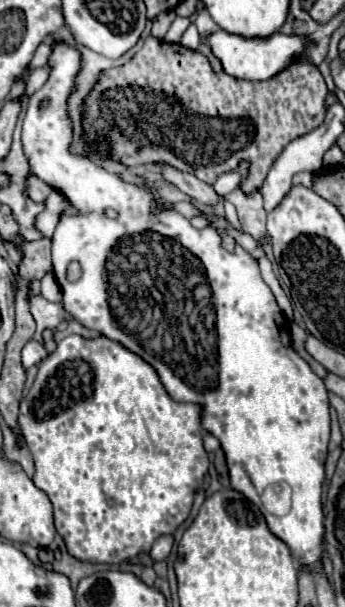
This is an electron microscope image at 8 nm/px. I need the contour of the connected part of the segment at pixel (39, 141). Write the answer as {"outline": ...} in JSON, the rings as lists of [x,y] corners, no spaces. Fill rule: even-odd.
{"outline":[[[53,42],[47,66],[51,68],[47,82],[29,98],[21,144],[25,158],[29,160],[29,172],[59,190],[77,210],[77,216],[59,218],[51,238],[53,272],[63,294],[65,312],[81,326],[97,330],[101,336],[119,342],[123,348],[151,364],[167,394],[175,402],[201,404],[201,426],[221,442],[233,490],[241,492],[261,508],[261,494],[269,484],[287,482],[291,486],[293,506],[289,514],[263,514],[271,532],[293,550],[299,564],[309,566],[311,570],[321,570],[321,484],[325,478],[329,442],[327,388],[309,364],[295,352],[287,326],[289,322],[277,306],[273,292],[263,282],[257,258],[239,244],[235,252],[227,252],[217,228],[207,226],[197,230],[177,210],[157,208],[157,198],[149,190],[121,180],[119,174],[107,172],[93,164],[87,156],[69,154],[73,128],[67,114],[67,100],[75,90],[75,78],[81,70],[81,52],[71,44]],[[43,98],[49,100],[49,106],[39,110],[39,102]],[[107,208],[117,210],[119,216],[115,220],[107,218]],[[71,260],[77,260],[83,270],[83,276],[73,284],[65,278],[65,270]]]}

